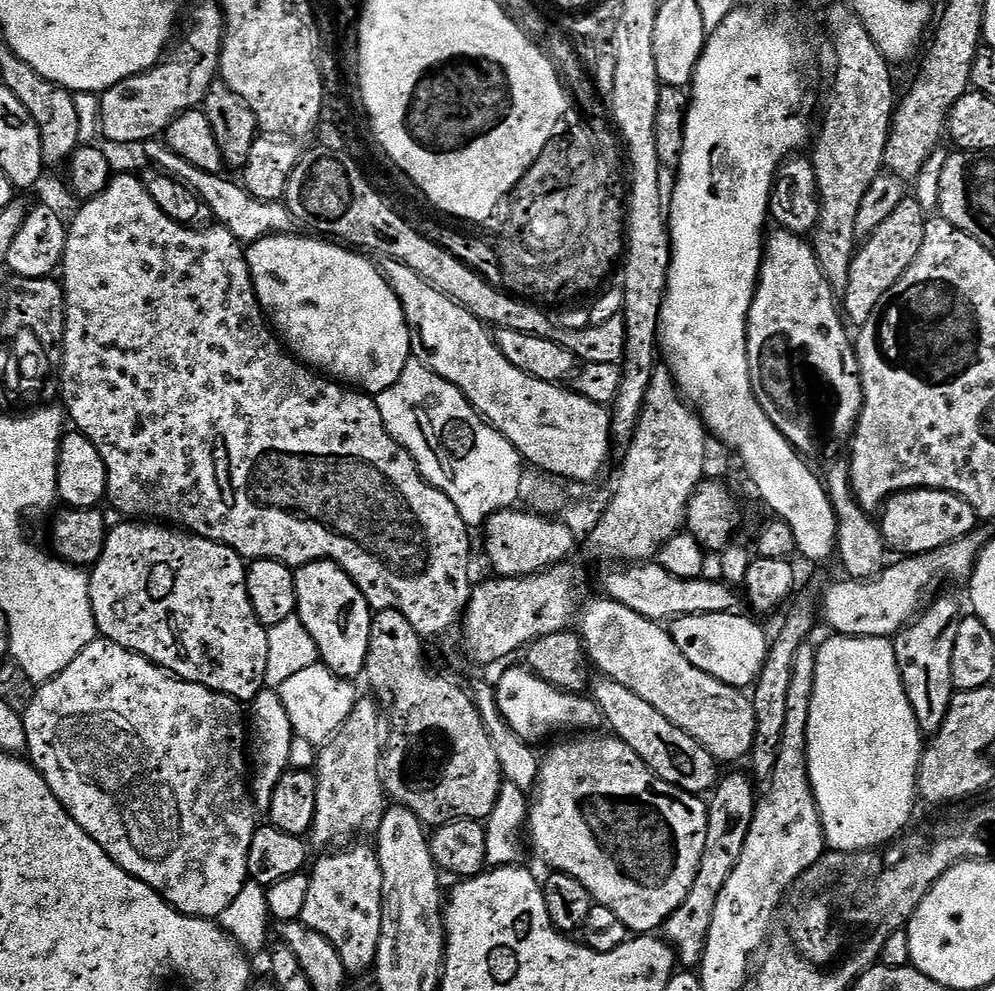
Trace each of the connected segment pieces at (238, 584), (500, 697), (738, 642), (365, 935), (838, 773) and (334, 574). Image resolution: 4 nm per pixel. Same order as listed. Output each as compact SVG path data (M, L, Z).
M120 522L116 529L107 533L104 549L98 558L98 562L91 565L88 578L90 590L90 602L92 613L96 619L96 631L101 637L126 650L136 652L139 656L164 668L180 680L191 684L201 684L215 692L221 692L234 697L241 702L252 701L265 687L266 678L266 654L268 653L268 628L261 624L254 614L254 606L250 602L248 593L248 569L243 556L240 556L233 548L221 544L218 540L207 540L187 530L177 530L172 526L161 526L156 522Z
M527 667L508 668L500 676L500 681L494 684L496 694L496 705L502 714L502 718L510 726L510 730L514 730L514 734L518 734L523 740L529 742L537 742L536 740L544 740L547 736L552 736L555 732L568 732L564 734L572 734L575 728L584 728L580 730L592 730L597 723L601 723L602 717L600 708L596 705L596 701L591 698L585 698L580 694L571 692L563 692L562 689L556 688L550 682L538 678Z
M739 611L722 614L694 614L693 616L677 616L671 621L670 633L678 644L682 654L697 667L712 675L718 682L730 687L748 690L755 685L758 674L768 658L770 647L769 633L756 628L753 617L740 616Z
M361 842L353 843L339 850L329 851L316 865L310 868L310 890L306 894L306 903L302 905L300 923L310 930L318 930L342 958L345 973L364 972L373 967L378 954L378 938L382 934L382 870L376 857L375 847L368 848Z
M829 635L829 640L819 645L816 654L816 677L814 678L814 698L810 702L810 722L808 723L808 773L810 786L814 790L816 805L824 827L824 843L834 852L867 852L879 849L889 842L895 841L909 827L908 819L912 816L912 807L918 804L916 775L920 769L922 751L922 733L918 726L918 718L914 718L914 710L906 698L906 690L902 686L902 678L898 670L898 662L894 654L892 640L882 636L842 636Z
M315 560L301 564L296 573L296 615L302 626L310 630L310 638L320 651L324 667L336 676L359 677L364 670L370 646L370 630L374 610L366 602L362 590L333 560Z

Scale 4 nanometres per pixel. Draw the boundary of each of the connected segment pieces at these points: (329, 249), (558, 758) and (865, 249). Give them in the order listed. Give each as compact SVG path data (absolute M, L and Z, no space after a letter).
M296 235L264 236L247 245L248 269L265 317L274 325L292 355L317 373L365 394L386 391L398 382L412 356L404 311L394 290L388 285L383 271L377 265L375 268L367 255L324 238Z
M596 734L581 735L584 736L581 740L572 740L576 738L565 739L568 740L565 744L558 745L548 757L546 755L543 757L540 765L540 778L536 781L534 795L531 797L527 814L526 832L529 837L532 835L530 848L531 851L533 848L549 864L549 869L565 872L574 878L578 878L578 882L582 882L582 886L586 886L586 890L590 890L595 903L606 906L606 910L614 910L614 914L618 914L618 918L622 918L622 922L628 927L629 933L652 934L663 929L664 922L671 918L674 910L678 910L678 906L682 906L682 902L686 902L686 894L690 894L690 890L694 886L694 878L698 878L698 870L702 862L702 850L706 846L708 805L697 793L682 790L654 775L646 766L646 762L642 762L642 758L638 758L638 754L634 754L634 750L630 750L630 746L626 746L622 741L617 740L615 735L592 735Z
M905 198L890 218L857 247L856 257L850 262L850 278L842 289L842 312L849 325L864 324L866 318L874 314L874 306L882 302L882 294L886 294L886 290L890 290L890 286L910 270L914 258L918 258L918 250L922 250L927 225L923 206L916 200Z

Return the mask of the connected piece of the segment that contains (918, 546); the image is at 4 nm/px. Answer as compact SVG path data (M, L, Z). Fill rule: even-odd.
M913 488L911 492L897 492L888 497L879 517L880 533L884 536L884 542L893 553L905 556L921 556L923 552L933 552L950 542L960 540L964 536L977 531L978 517L975 510L953 492L939 492L933 488Z

